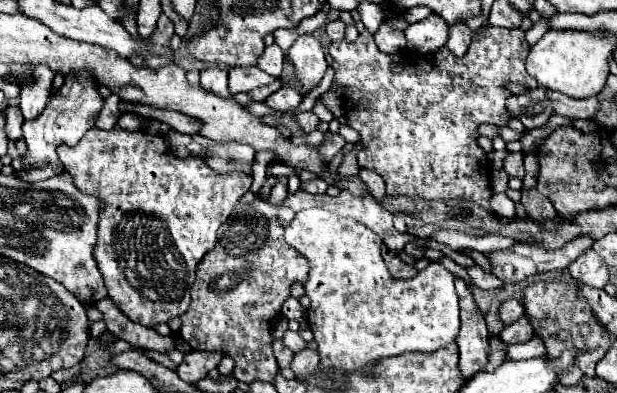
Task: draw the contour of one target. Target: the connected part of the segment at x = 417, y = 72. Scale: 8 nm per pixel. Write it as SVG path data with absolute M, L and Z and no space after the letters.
M487 27L483 35L471 43L469 51L461 59L445 51L445 47L427 57L409 49L399 51L397 55L385 55L377 49L369 31L363 31L353 43L347 43L345 39L331 43L329 55L333 57L335 81L345 87L343 107L347 125L353 127L365 143L365 149L357 155L359 167L381 175L391 197L421 197L425 201L461 199L491 211L489 159L475 139L479 135L477 127L481 123L507 125L511 119L505 107L505 101L511 95L503 87L507 81L525 83L531 89L537 87L537 81L525 71L529 45L525 43L521 29Z

